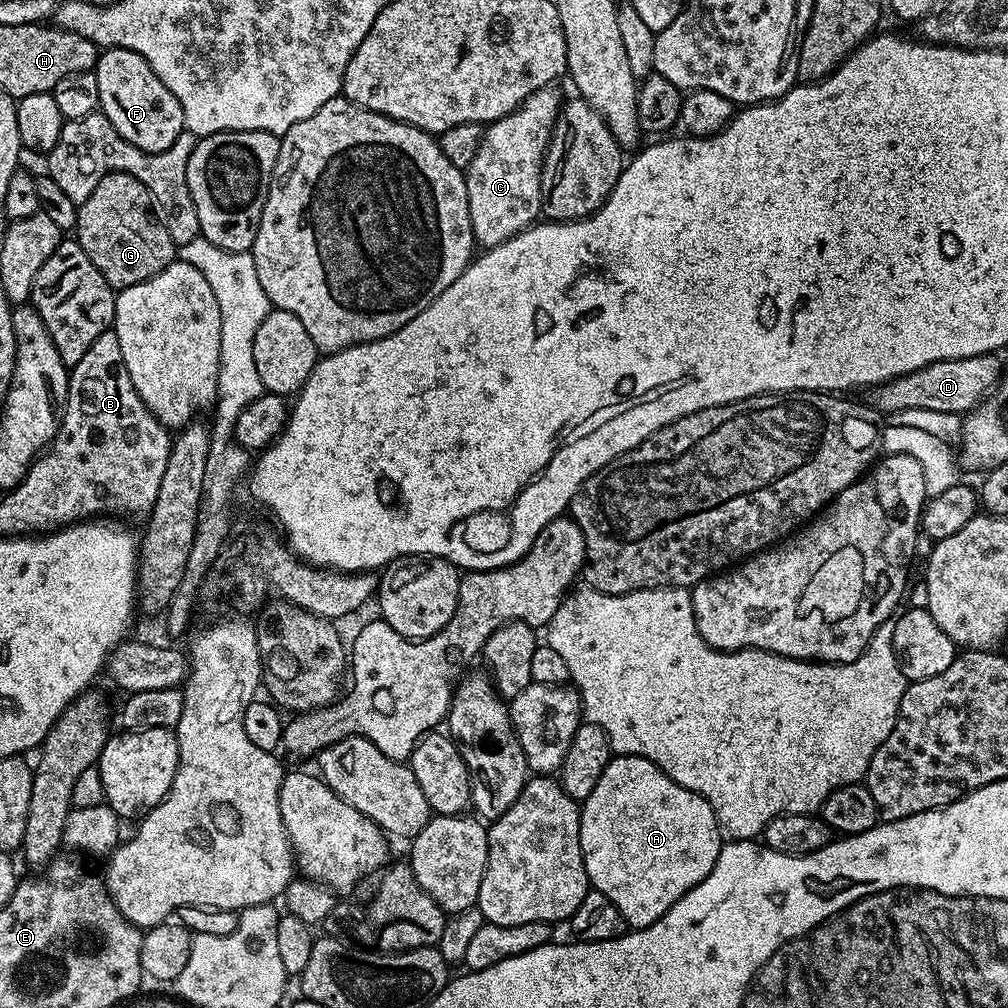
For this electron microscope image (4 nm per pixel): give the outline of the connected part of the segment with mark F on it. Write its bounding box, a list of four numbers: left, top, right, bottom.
[94,48,185,152]

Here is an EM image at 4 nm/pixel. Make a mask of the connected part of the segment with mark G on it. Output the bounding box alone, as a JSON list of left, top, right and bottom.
[74,172,178,290]

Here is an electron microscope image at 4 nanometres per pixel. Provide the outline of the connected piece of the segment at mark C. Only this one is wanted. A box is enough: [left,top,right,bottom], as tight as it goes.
[464,86,562,249]

